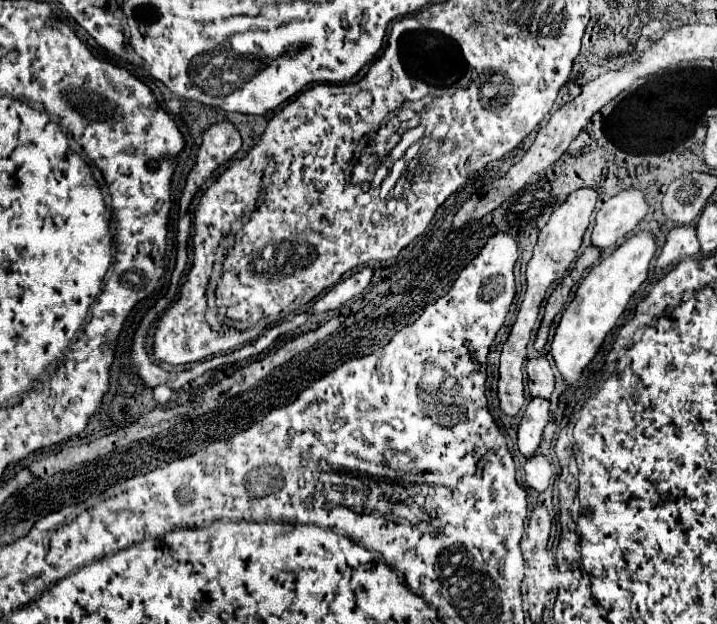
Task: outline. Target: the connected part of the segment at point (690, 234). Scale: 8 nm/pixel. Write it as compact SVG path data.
M681 225L669 231L667 243L655 263L657 269L665 269L685 257L693 257L699 253L699 241L695 237L695 227L693 225Z

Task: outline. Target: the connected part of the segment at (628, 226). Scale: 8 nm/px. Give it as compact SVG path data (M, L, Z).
M625 189L607 199L595 217L591 245L605 251L625 239L647 215L647 203L639 189Z

